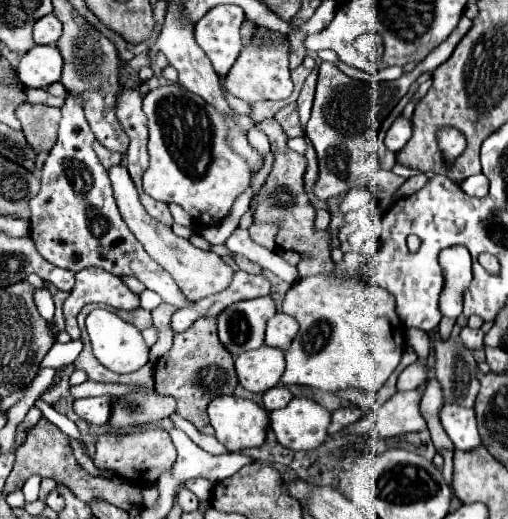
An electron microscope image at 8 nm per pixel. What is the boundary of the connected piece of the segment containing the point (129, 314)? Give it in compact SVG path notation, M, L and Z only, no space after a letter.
M114 308L114 314L120 316L122 320L126 320L126 322L134 324L138 330L144 330L144 328L152 326L150 312L148 312L148 310L142 310L142 308L138 308L138 310L116 310L116 308Z

